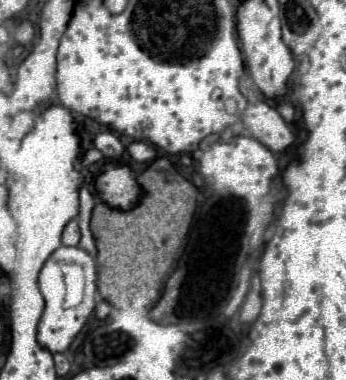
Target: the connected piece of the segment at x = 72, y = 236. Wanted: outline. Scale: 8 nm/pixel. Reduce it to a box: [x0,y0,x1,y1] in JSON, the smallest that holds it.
[61,219,81,245]

